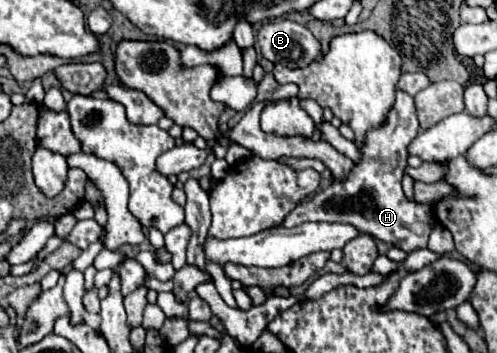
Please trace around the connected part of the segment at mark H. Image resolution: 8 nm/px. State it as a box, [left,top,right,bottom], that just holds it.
[280,90,432,254]

